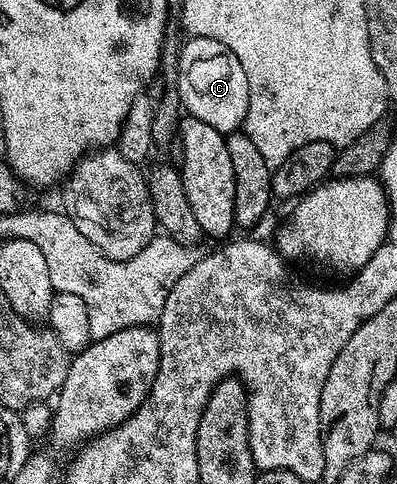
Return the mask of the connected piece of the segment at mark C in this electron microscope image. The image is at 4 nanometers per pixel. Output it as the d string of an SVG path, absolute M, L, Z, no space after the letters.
M198 38L195 45L197 59L189 66L189 86L180 87L184 109L223 135L240 131L249 110L249 80L243 64L219 40Z

